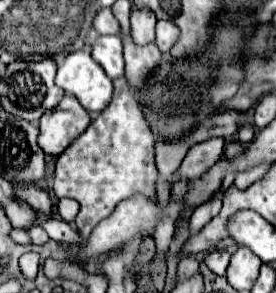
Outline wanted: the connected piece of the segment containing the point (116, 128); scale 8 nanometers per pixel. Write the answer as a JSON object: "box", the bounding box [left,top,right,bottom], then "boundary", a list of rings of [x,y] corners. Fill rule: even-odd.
{"box":[53,77,155,239],"boundary":[[[125,77],[113,79],[115,91],[109,107],[73,141],[57,159],[53,193],[57,199],[69,197],[81,205],[75,225],[83,239],[89,237],[93,227],[109,217],[119,201],[129,199],[133,193],[145,193],[155,199],[155,135],[151,133],[145,115],[135,99]]]}

